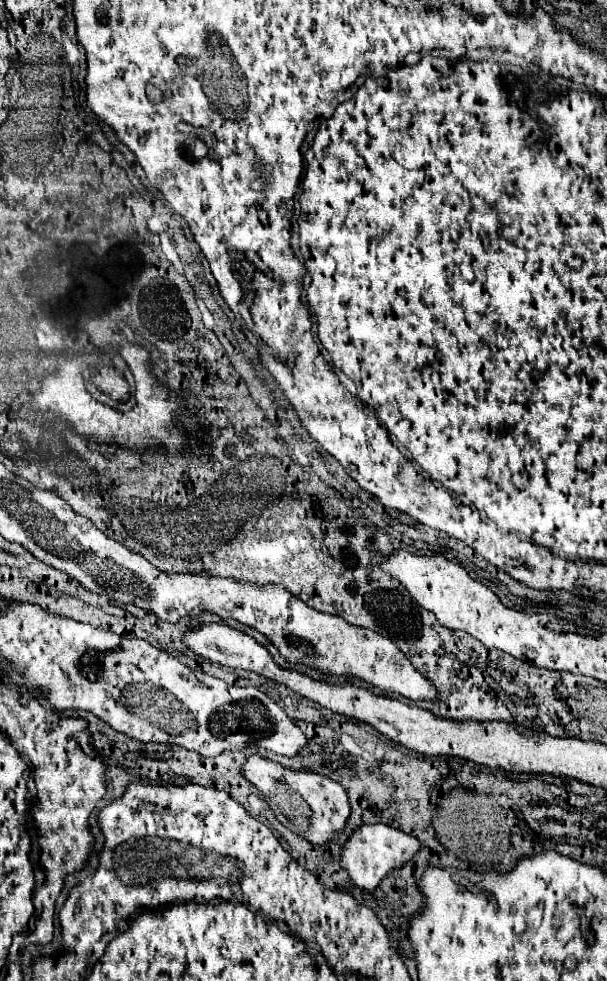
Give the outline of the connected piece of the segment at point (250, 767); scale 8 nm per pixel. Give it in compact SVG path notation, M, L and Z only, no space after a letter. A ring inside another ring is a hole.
M256 754L248 758L242 772L264 794L264 800L268 802L276 818L304 840L316 846L324 846L330 844L340 832L344 832L350 816L350 800L346 790L338 782L320 774L282 768L280 764L264 760Z

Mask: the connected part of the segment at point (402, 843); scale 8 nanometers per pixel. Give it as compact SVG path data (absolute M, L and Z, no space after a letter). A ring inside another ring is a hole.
M386 824L360 826L358 830L354 830L354 834L348 838L342 850L342 866L346 868L354 884L372 892L378 888L380 880L384 880L390 870L402 868L402 864L410 862L414 858L414 852L418 852L418 848L422 846L416 836L410 836L392 826L386 826Z

